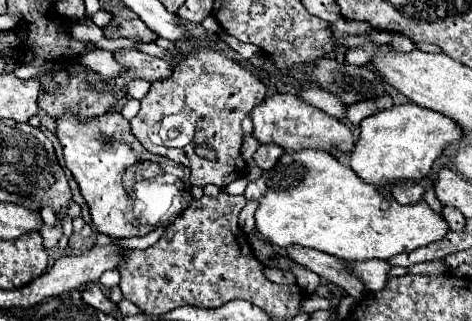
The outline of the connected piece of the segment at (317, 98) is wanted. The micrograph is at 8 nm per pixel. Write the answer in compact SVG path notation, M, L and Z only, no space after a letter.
M308 88L300 94L302 100L306 100L308 104L324 110L326 114L334 116L334 118L342 118L346 114L344 106L338 102L338 98L334 98L334 94L326 94L324 90L318 90L318 88Z

